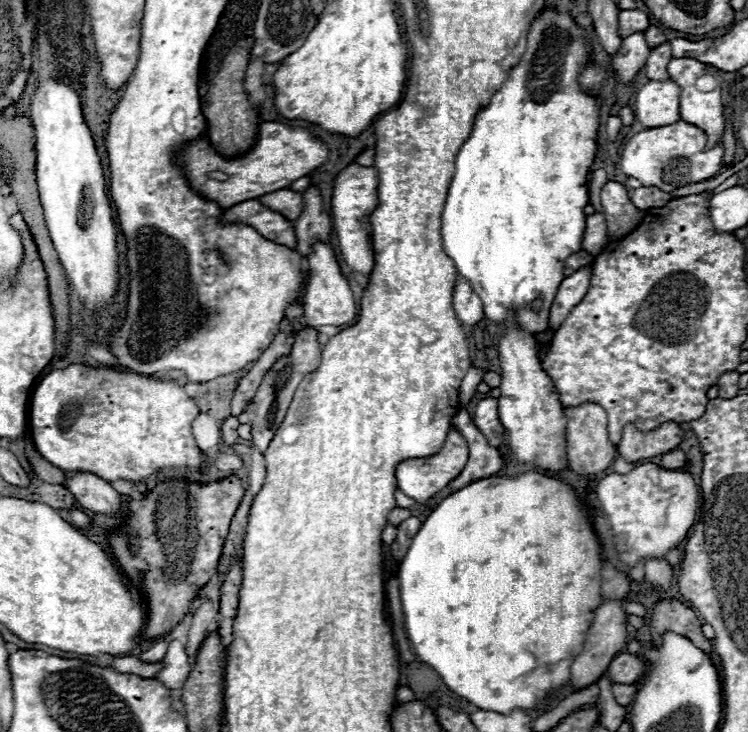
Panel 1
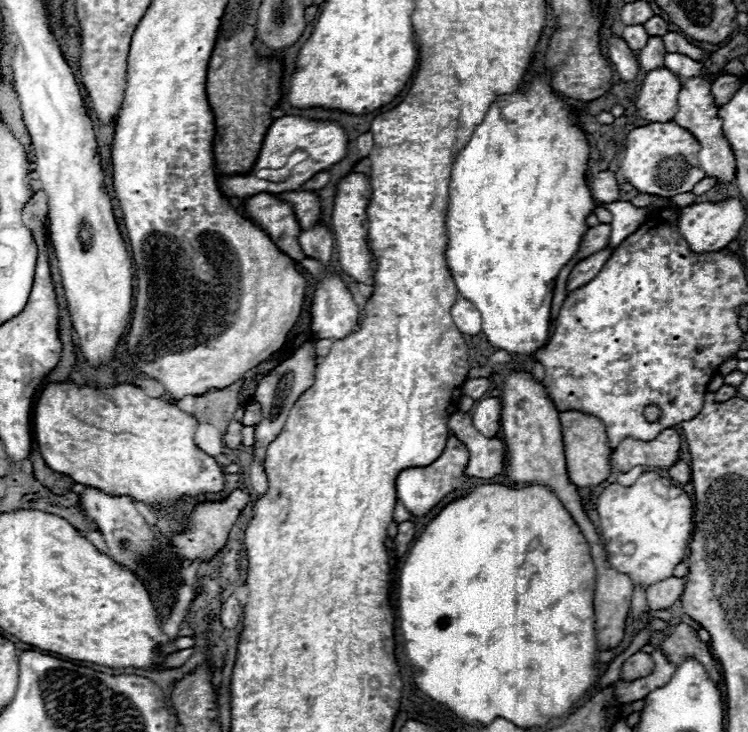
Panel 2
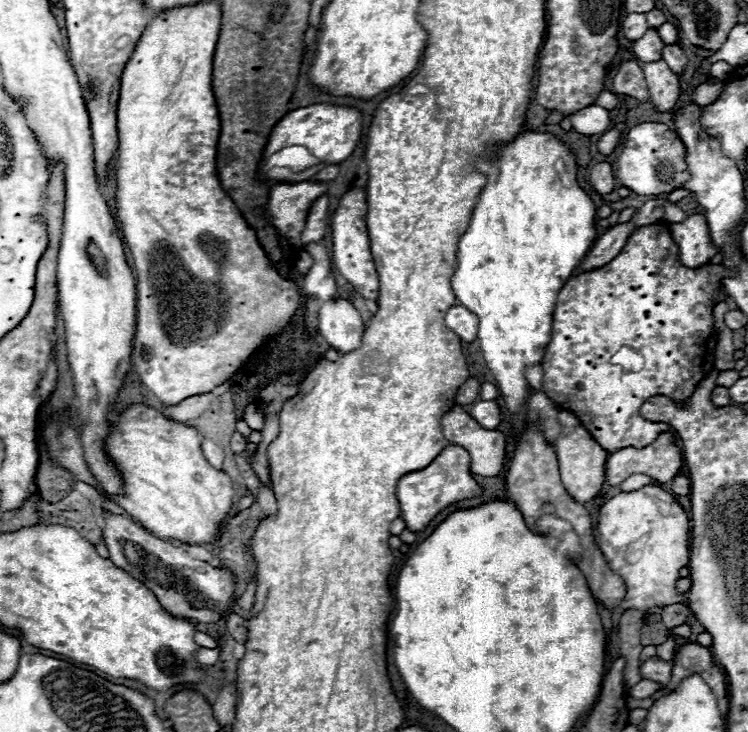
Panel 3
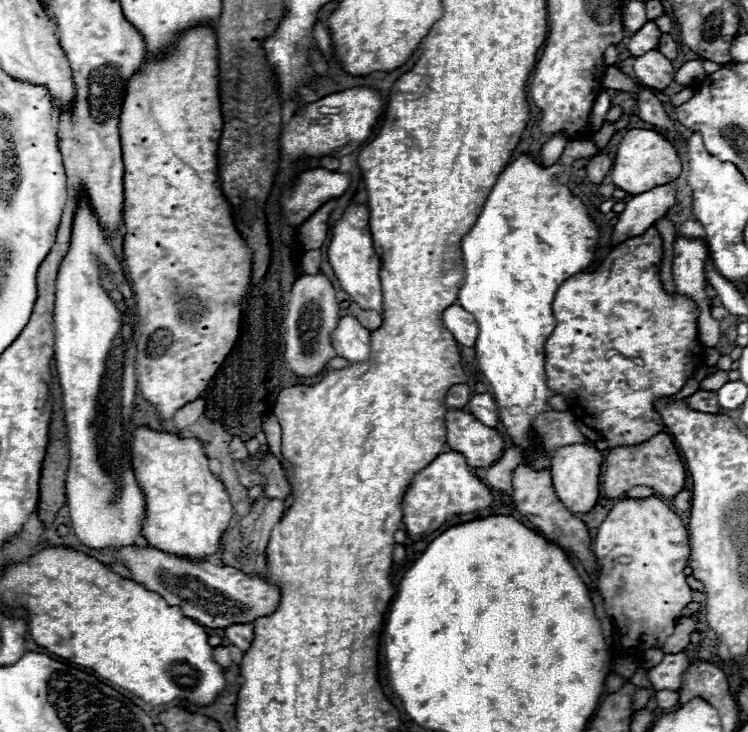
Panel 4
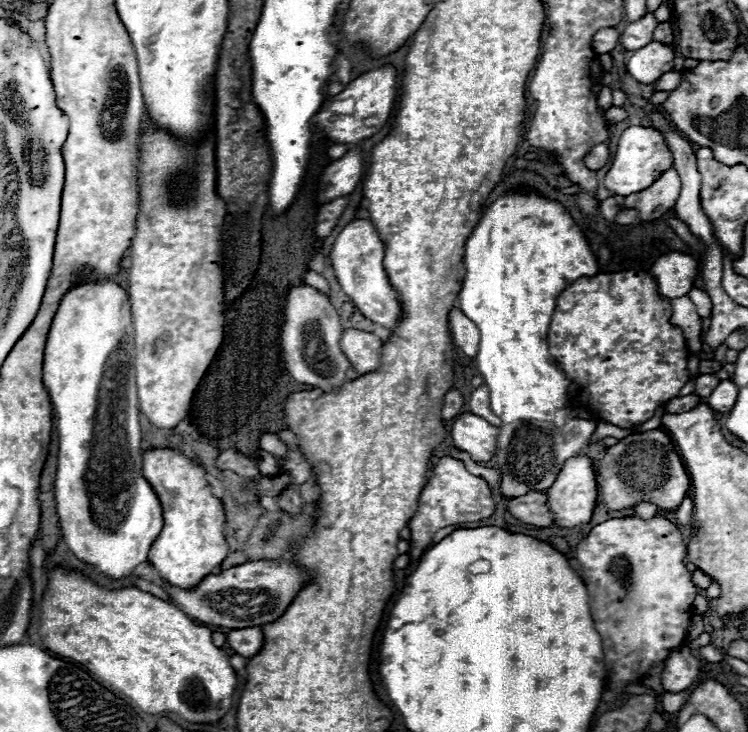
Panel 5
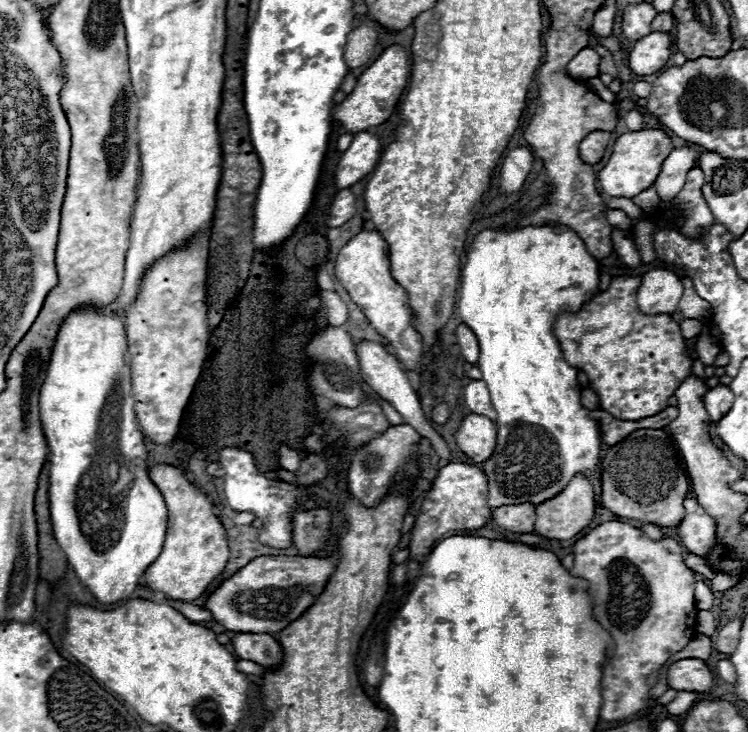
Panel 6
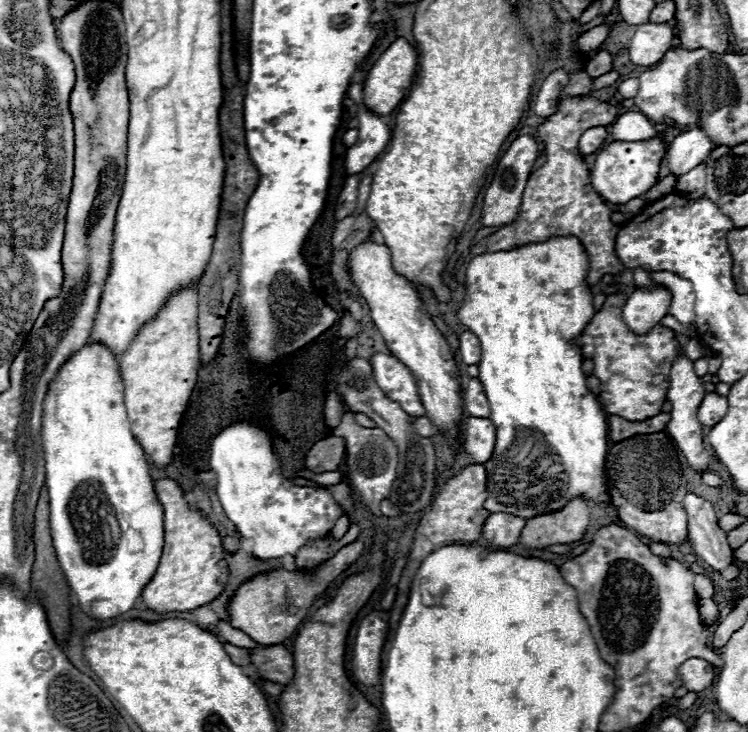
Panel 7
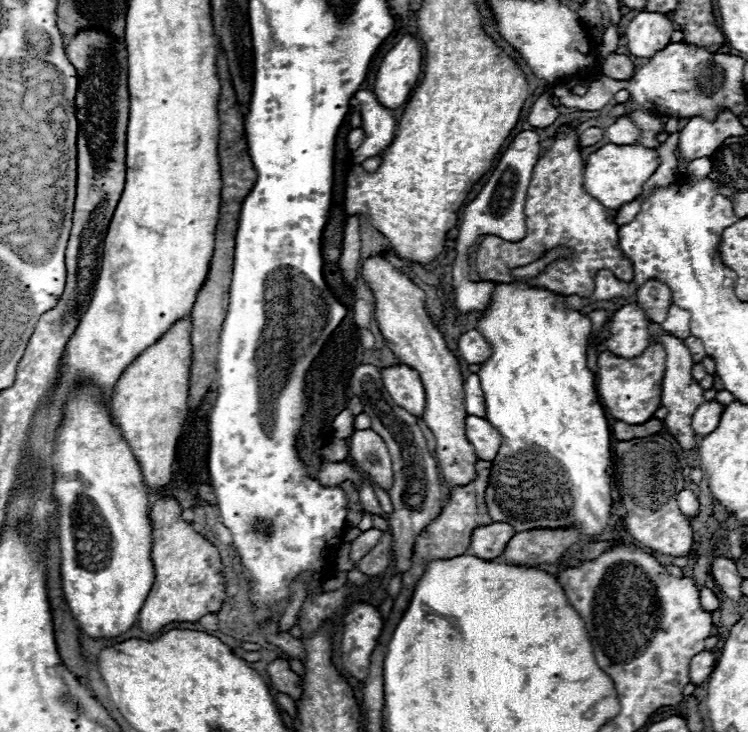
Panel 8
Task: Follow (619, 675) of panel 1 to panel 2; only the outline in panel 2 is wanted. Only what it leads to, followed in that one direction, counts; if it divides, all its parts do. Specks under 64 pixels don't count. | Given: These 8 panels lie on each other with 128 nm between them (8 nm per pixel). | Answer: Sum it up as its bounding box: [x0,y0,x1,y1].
[622,652,654,680]

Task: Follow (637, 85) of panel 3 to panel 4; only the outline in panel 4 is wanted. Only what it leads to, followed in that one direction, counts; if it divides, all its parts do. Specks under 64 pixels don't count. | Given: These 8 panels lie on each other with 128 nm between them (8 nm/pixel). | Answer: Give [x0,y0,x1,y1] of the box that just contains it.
[604,66,678,146]

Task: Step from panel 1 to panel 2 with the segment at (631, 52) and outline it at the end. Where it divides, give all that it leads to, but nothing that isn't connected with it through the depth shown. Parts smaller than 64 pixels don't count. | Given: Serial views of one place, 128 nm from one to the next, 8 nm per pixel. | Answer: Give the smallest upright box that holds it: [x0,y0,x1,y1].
[622,24,648,50]

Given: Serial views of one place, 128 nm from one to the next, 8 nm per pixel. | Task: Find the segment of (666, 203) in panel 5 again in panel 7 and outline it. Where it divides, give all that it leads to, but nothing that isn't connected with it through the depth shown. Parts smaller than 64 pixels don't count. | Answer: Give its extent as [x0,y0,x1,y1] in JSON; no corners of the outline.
[668,128,714,176]

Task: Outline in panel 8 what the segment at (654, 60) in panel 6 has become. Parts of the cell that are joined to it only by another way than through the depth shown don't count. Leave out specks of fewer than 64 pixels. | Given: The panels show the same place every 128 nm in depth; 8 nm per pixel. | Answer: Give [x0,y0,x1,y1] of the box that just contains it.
[626,12,674,58]

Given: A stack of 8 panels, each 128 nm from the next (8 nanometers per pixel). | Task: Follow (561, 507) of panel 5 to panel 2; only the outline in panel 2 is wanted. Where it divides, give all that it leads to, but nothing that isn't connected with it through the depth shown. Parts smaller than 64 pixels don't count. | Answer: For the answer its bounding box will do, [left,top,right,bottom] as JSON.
[560,412,612,488]

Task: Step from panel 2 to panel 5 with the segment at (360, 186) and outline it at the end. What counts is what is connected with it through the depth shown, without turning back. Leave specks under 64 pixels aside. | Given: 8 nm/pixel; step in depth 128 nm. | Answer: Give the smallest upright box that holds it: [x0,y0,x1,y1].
[330,220,400,330]

